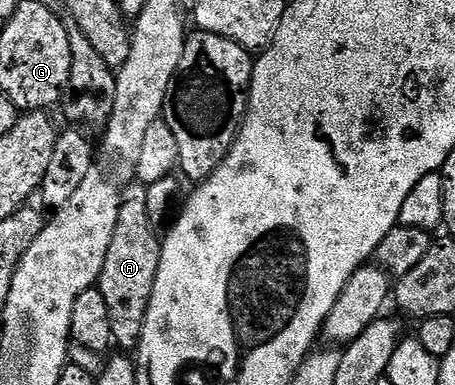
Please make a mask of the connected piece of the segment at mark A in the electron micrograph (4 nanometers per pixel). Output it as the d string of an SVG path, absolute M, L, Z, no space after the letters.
M136 180L125 188L121 208L117 212L117 228L113 228L113 241L109 244L109 252L105 252L105 264L101 268L101 276L97 283L101 296L105 296L105 308L109 308L109 328L114 345L119 346L118 349L123 352L134 351L139 345L159 267L161 238L155 227L149 224L149 207L145 205L146 199L147 187L142 182Z

